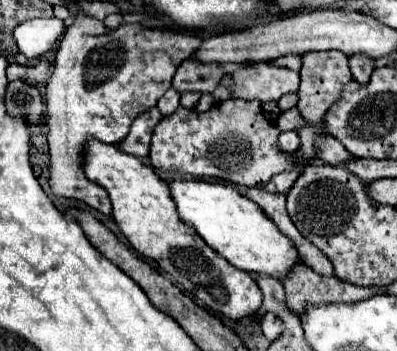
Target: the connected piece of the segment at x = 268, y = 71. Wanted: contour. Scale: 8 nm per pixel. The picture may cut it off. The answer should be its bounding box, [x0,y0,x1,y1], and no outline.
[221,64,299,102]

